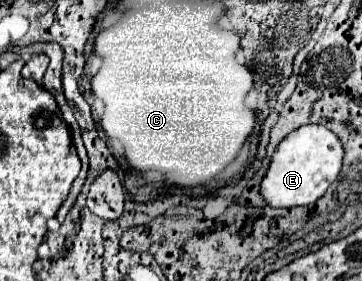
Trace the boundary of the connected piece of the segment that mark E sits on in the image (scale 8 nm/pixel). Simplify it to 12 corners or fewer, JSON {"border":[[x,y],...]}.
{"border":[[301,125],[275,149],[259,193],[311,205],[337,179],[341,141]]}

